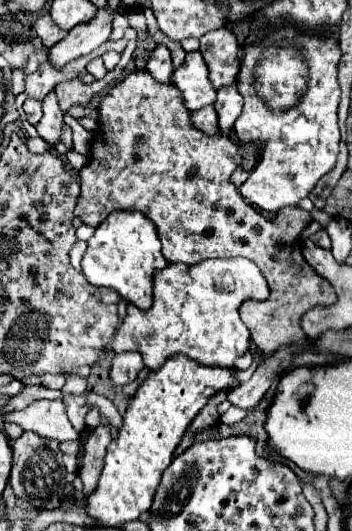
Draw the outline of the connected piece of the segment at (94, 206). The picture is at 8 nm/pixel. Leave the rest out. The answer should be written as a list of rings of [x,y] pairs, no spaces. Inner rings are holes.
[[[136,71],[136,73],[130,73],[122,83],[118,83],[100,103],[98,107],[98,129],[94,133],[94,139],[92,139],[92,157],[88,161],[88,165],[84,165],[80,169],[80,197],[78,197],[78,203],[76,203],[76,209],[74,209],[74,215],[82,219],[82,223],[90,225],[90,227],[98,227],[110,213],[114,211],[140,211],[144,217],[148,217],[154,225],[156,225],[156,231],[158,231],[158,237],[162,241],[162,253],[164,257],[168,259],[168,263],[186,263],[186,265],[196,265],[196,263],[202,263],[210,257],[248,257],[250,261],[254,261],[258,265],[258,269],[262,271],[264,279],[268,281],[268,287],[270,287],[270,299],[264,301],[264,303],[244,303],[242,309],[240,309],[240,317],[244,321],[244,325],[250,329],[252,333],[252,341],[256,343],[258,351],[264,355],[264,357],[270,357],[272,353],[276,353],[280,347],[302,347],[302,351],[306,349],[306,343],[310,343],[310,339],[304,335],[302,327],[300,327],[300,319],[306,311],[310,311],[312,307],[316,305],[330,305],[334,303],[336,295],[334,295],[334,289],[330,287],[330,283],[326,283],[326,279],[322,279],[320,275],[316,275],[316,271],[304,261],[302,257],[302,241],[300,236],[302,231],[306,228],[306,225],[310,223],[310,213],[304,211],[296,206],[285,207],[276,213],[273,219],[266,219],[262,213],[258,213],[252,205],[248,205],[242,195],[238,195],[238,189],[232,185],[230,177],[232,173],[242,167],[242,169],[252,169],[254,163],[256,163],[256,157],[258,157],[258,145],[238,145],[234,143],[230,137],[224,137],[224,135],[214,135],[214,137],[208,137],[208,135],[202,135],[202,131],[194,131],[194,127],[190,127],[190,113],[186,111],[186,107],[182,107],[182,103],[178,101],[178,89],[172,85],[172,83],[156,83],[148,71]]]

